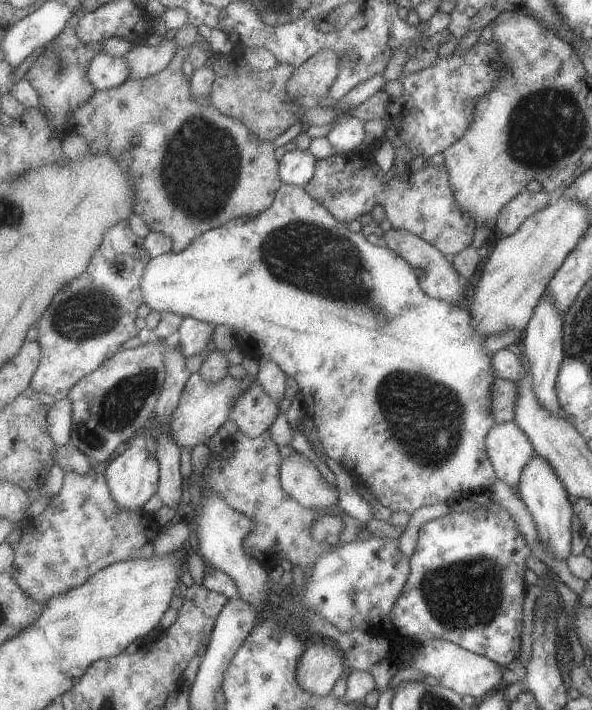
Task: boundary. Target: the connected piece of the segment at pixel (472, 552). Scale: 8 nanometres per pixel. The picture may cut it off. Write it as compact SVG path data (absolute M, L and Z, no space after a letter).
M493 503L489 508L479 507L475 510L449 512L441 517L434 516L419 527L415 550L410 556L410 574L407 576L406 584L403 586L395 605L391 606L391 624L397 632L407 640L425 642L431 639L443 639L452 642L469 652L484 656L495 662L499 667L506 666L519 655L519 642L521 636L522 603L526 592L526 584L523 580L525 573L525 558L535 556L535 552L526 545L526 542L516 529L515 520L509 516L505 508Z

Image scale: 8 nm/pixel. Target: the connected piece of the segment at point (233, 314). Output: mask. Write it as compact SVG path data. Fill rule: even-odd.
M283 184L276 194L273 206L255 218L247 216L230 220L227 224L199 236L183 252L173 250L163 256L152 257L151 262L147 264L141 288L145 294L145 303L161 314L173 312L184 318L193 316L215 326L223 324L239 333L243 340L250 336L257 345L261 359L280 364L288 376L298 383L300 392L305 396L303 400L307 412L312 416L326 455L346 468L355 483L365 486L379 500L381 506L391 512L403 511L411 515L421 506L448 504L467 499L475 488L491 488L496 479L483 444L487 430L494 424L493 416L489 412L489 398L494 380L491 370L492 354L483 350L484 338L471 326L471 316L464 305L427 296L420 289L418 277L413 269L410 263L395 254L395 251L380 243L369 244L361 231L351 232L346 223L339 222L339 219L335 218L326 206L319 204L304 186Z

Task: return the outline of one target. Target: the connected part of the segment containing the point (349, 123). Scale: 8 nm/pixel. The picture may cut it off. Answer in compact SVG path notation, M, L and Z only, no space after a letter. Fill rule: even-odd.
M345 111L328 132L327 136L331 144L337 148L339 155L341 152L346 155L363 143L364 123L359 118L355 118L353 112Z

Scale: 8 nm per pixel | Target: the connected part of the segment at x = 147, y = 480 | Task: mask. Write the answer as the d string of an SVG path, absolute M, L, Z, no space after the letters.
M139 441L130 443L124 453L113 459L106 468L105 475L115 502L119 504L119 508L129 512L143 511L143 504L153 494L158 494L161 484L161 467L158 457L153 458L149 450Z

